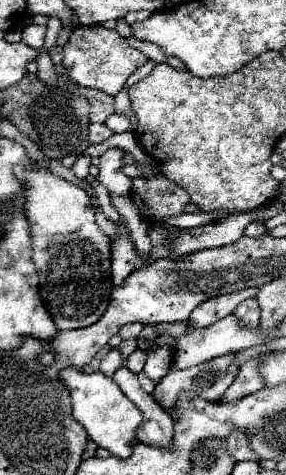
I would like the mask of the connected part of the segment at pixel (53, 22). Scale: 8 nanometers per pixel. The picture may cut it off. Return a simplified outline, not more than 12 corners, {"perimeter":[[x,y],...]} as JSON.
{"perimeter":[[49,17],[46,25],[45,51],[55,45],[61,21]]}

